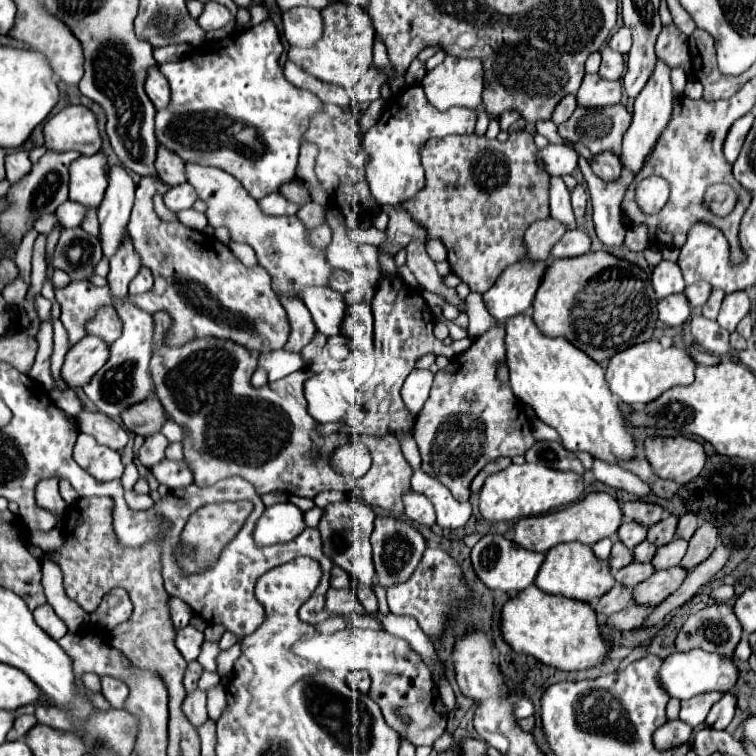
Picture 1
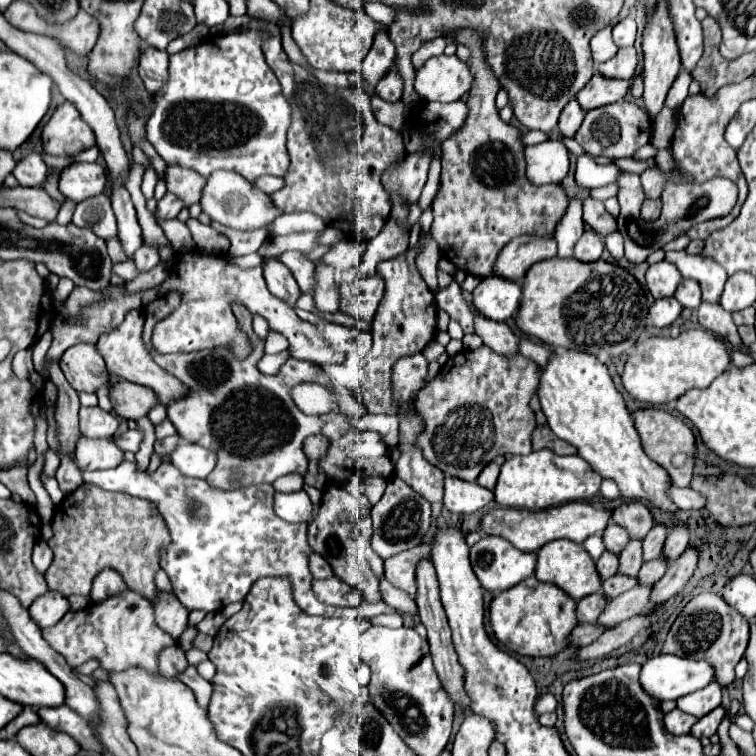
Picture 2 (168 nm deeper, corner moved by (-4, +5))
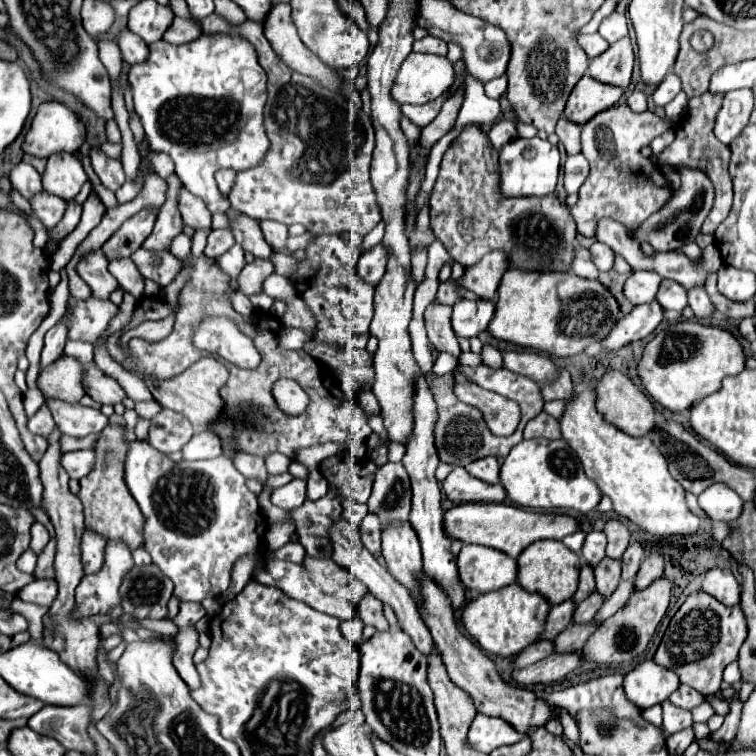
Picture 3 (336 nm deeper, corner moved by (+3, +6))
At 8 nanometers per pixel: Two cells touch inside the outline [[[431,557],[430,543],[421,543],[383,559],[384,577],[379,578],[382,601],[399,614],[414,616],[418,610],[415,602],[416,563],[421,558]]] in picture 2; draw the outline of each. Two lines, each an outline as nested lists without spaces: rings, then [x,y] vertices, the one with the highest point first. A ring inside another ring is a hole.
[[[421,543],[412,549],[404,550],[383,559],[384,577],[388,582],[401,590],[405,590],[411,597],[416,594],[416,563],[421,558],[431,557],[430,543]]]
[[[385,577],[379,578],[379,589],[382,601],[397,610],[397,613],[414,616],[418,612],[415,599],[405,590],[392,585]]]

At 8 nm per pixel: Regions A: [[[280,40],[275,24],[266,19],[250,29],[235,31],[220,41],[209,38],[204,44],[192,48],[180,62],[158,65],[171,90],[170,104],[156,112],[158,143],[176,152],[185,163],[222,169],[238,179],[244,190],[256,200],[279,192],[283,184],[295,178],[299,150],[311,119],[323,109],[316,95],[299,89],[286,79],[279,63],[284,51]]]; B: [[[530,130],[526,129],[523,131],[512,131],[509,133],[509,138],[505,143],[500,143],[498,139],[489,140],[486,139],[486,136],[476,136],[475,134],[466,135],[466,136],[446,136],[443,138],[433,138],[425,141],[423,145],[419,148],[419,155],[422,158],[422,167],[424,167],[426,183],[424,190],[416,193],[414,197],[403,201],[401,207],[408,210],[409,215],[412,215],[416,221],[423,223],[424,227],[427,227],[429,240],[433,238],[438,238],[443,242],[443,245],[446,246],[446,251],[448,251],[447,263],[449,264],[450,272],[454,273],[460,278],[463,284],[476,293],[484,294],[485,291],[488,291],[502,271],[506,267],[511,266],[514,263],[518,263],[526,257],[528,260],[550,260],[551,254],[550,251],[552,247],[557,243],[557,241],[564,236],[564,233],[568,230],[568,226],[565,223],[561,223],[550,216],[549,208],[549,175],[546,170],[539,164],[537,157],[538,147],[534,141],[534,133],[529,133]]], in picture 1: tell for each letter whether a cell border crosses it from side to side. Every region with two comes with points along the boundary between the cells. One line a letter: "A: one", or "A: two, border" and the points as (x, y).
A: one
B: two, border (549, 216), (536, 220), (524, 232), (522, 241), (527, 250), (526, 256)

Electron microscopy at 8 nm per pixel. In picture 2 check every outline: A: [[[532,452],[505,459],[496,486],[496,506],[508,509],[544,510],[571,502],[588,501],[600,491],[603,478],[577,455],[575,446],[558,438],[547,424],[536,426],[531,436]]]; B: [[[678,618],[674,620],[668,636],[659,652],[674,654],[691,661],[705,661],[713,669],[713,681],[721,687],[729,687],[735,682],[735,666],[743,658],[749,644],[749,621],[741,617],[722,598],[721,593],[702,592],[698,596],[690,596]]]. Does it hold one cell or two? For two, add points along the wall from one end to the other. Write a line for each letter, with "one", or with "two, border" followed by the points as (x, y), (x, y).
A: two, border (533, 450), (547, 448), (556, 453), (576, 455)
B: one

